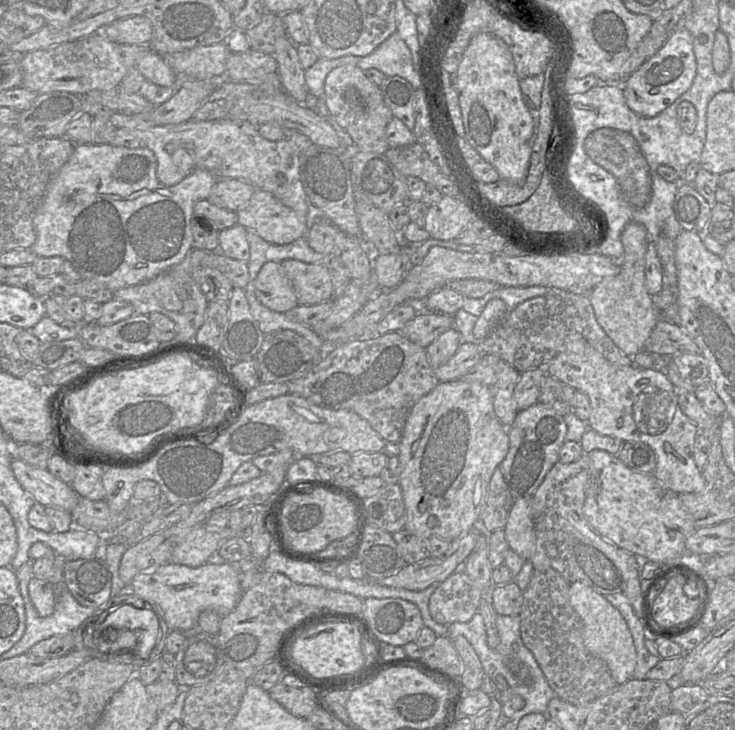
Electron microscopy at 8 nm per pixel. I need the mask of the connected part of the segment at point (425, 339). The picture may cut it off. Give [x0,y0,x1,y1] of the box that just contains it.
[400,311,453,349]

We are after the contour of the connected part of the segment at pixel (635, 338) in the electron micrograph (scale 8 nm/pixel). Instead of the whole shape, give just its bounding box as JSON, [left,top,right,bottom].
[588,222,664,357]

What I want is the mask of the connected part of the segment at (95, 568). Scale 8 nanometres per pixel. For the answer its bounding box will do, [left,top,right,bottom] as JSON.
[63,559,112,608]

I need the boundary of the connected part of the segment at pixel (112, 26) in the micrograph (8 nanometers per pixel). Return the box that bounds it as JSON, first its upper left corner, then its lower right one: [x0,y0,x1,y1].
[102,16,153,44]

